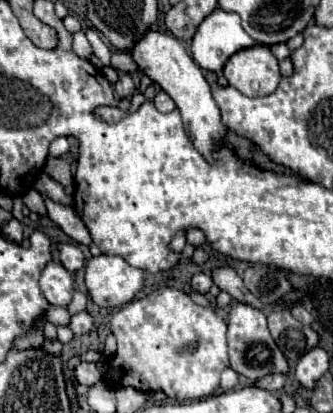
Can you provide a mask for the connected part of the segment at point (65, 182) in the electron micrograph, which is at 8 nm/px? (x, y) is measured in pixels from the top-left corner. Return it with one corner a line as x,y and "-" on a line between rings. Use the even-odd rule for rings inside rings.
48,159
46,165
44,165
44,173
50,175
54,181
62,183
66,195
72,195
74,193
74,179
72,179
72,171
70,171
70,165
62,159

